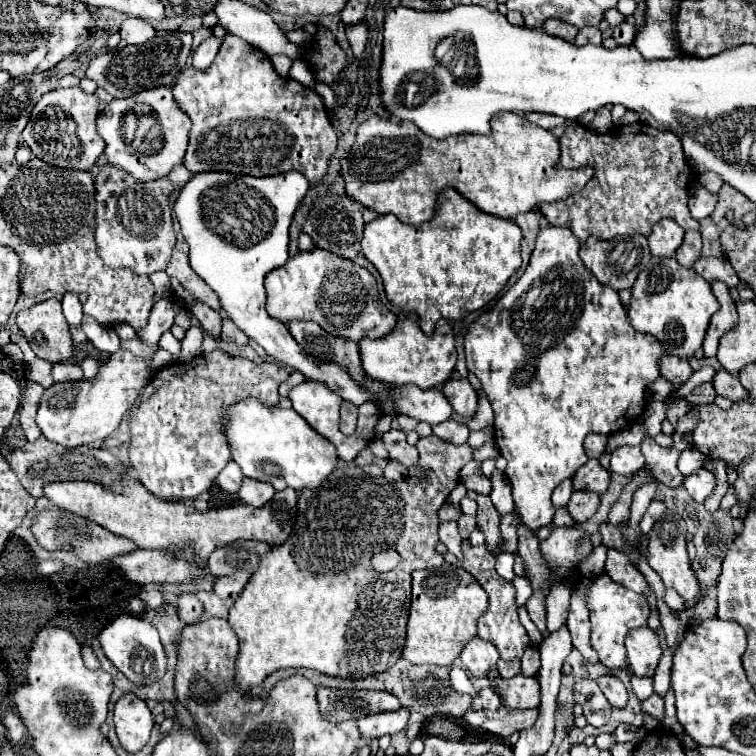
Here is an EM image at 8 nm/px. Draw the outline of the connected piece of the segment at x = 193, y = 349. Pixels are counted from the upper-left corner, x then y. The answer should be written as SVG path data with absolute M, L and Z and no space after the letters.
M190 327L186 331L186 337L182 341L182 351L178 355L178 361L192 361L196 355L202 353L202 329L200 327Z

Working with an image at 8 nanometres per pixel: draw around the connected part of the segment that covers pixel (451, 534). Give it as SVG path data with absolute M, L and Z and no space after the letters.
M443 522L438 528L438 533L440 541L447 547L449 552L457 557L458 566L460 566L463 560L461 551L462 538L459 534L457 522Z

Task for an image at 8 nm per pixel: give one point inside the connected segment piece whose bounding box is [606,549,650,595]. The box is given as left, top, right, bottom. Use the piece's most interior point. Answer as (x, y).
(618, 567)

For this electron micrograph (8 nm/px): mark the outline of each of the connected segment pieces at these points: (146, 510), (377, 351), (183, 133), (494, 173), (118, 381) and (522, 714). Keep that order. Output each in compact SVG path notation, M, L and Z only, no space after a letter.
M124 473L120 477L116 489L106 489L104 485L92 481L60 481L46 485L44 495L58 507L72 511L80 517L88 517L90 521L102 525L114 535L134 541L138 549L168 549L170 545L184 545L184 541L196 541L196 553L200 553L204 561L214 549L236 539L266 541L272 547L284 543L284 539L288 539L288 533L292 531L290 527L296 519L298 501L298 493L294 489L284 489L260 509L252 505L234 505L198 511L194 509L194 505L162 501L154 497L130 473Z
M408 315L386 337L374 339L374 341L372 339L358 341L358 351L360 351L364 373L376 381L384 381L392 385L412 383L412 385L418 385L420 389L440 387L450 379L456 367L454 333L446 319L440 319L436 323L436 331L432 335L426 335L420 329L418 319L414 315Z
M172 87L152 89L128 99L114 99L98 117L98 133L106 141L108 163L128 171L138 181L166 177L182 163L188 145L190 119L180 111L172 97Z
M500 113L492 117L490 135L462 133L452 135L448 139L432 139L420 133L420 129L416 129L416 125L412 125L410 121L390 121L374 115L358 127L356 141L348 157L342 159L342 177L346 183L346 195L350 199L376 211L378 215L392 213L400 221L410 225L430 221L430 217L436 211L436 193L442 187L454 187L462 197L466 197L484 213L512 219L520 213L532 211L538 203L550 203L570 197L572 193L584 189L584 185L590 181L594 167L564 169L556 165L560 157L558 147L558 137L552 131L538 127L516 113Z
M120 349L118 353L110 355L110 359L100 367L96 379L54 383L52 387L48 387L40 399L36 423L40 425L40 431L48 441L64 445L68 449L104 441L116 431L122 417L136 403L142 385L150 377L152 373L146 361L134 357L126 349Z
M512 709L508 711L508 715L502 721L494 721L494 719L486 719L478 729L484 733L492 733L498 737L508 737L514 731L522 731L526 727L530 727L538 717L538 709Z

